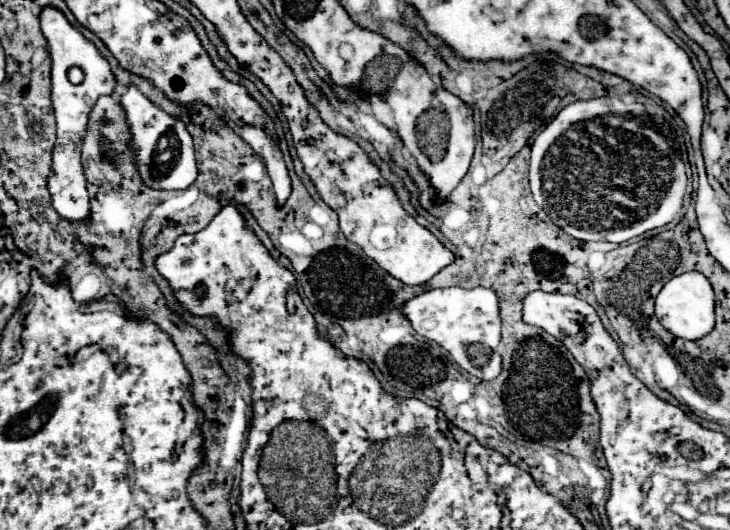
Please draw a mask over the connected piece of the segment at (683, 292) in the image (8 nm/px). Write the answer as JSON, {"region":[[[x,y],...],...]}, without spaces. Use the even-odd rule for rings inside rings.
{"region":[[[698,271],[682,273],[670,279],[656,297],[654,315],[658,317],[660,325],[666,331],[670,331],[674,337],[688,339],[688,341],[702,339],[714,329],[714,291],[710,281]]]}

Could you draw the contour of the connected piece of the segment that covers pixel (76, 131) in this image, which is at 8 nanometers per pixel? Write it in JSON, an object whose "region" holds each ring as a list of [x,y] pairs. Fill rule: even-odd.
{"region":[[[44,9],[40,13],[42,33],[48,39],[50,45],[50,57],[52,57],[52,103],[57,126],[56,145],[54,145],[54,169],[56,175],[48,179],[48,191],[52,195],[54,209],[68,221],[86,219],[90,216],[90,201],[87,191],[84,169],[80,163],[82,155],[82,133],[88,125],[88,115],[92,109],[92,103],[100,95],[110,95],[116,87],[116,81],[112,73],[108,71],[108,63],[100,57],[100,53],[90,45],[78,29],[74,29],[66,17],[56,9]],[[80,67],[84,73],[84,81],[80,85],[72,85],[68,81],[68,69]]]}

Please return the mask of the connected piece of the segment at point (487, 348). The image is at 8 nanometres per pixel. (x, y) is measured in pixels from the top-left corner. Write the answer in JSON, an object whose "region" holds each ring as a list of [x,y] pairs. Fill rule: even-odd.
{"region":[[[486,287],[434,289],[406,301],[400,311],[410,321],[418,335],[444,347],[464,371],[480,379],[498,377],[502,369],[500,357],[496,357],[496,343],[500,341],[500,317],[496,293],[492,289]]]}

